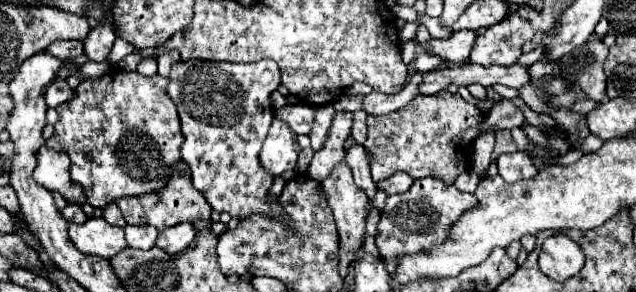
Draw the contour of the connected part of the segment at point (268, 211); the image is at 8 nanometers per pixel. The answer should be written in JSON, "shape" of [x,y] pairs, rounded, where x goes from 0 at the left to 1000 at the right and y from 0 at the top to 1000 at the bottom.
{"shape":[[[302,202],[274,223],[264,318],[286,414],[286,545],[302,586],[302,634],[324,675],[333,716],[371,750],[387,750],[399,729],[418,736],[443,764],[450,791],[462,791],[443,695],[425,682],[431,606],[406,551],[409,503],[431,408],[425,325],[437,291],[440,236],[425,202],[393,223]]]}

